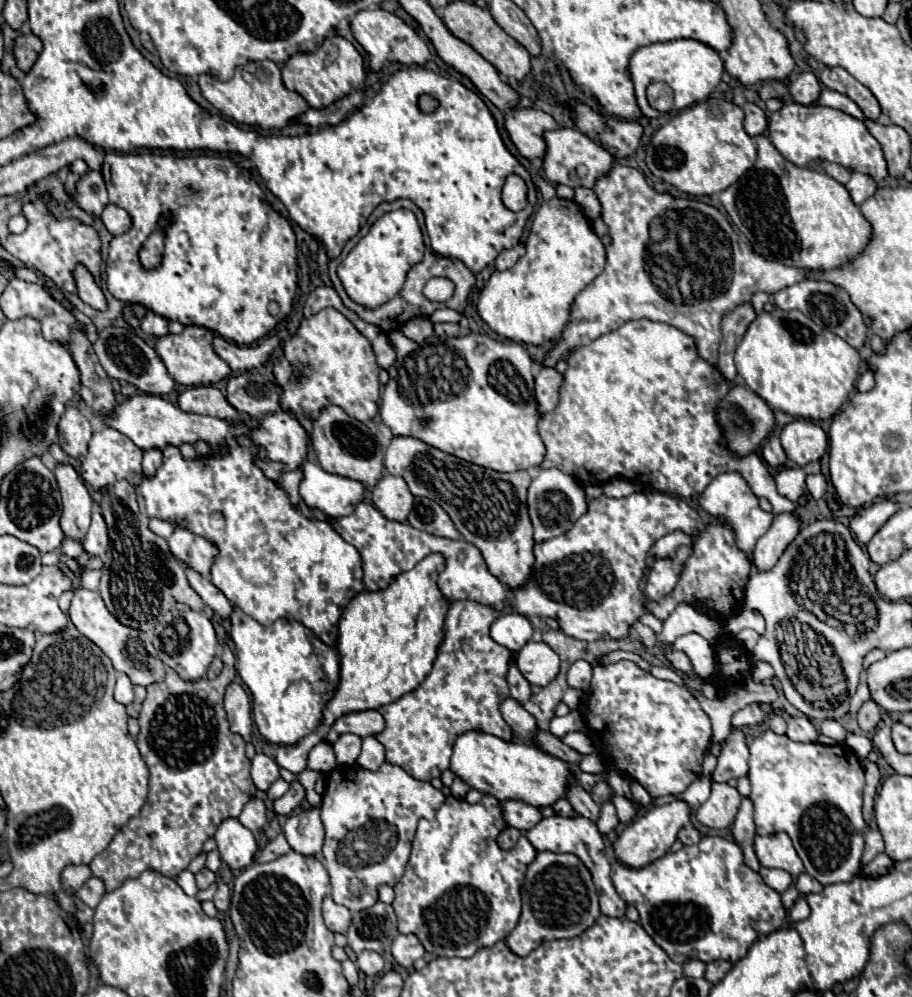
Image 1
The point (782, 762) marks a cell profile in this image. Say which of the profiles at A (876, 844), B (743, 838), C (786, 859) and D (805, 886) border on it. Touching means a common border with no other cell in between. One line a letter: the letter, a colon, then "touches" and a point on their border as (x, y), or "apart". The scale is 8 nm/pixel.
A: touches (863, 848)
B: touches (753, 814)
C: touches (792, 844)
D: touches (814, 877)

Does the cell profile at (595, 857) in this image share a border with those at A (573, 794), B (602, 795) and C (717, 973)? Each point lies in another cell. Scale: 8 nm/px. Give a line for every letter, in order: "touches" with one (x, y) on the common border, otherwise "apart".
A: touches (587, 817)
B: apart
C: apart

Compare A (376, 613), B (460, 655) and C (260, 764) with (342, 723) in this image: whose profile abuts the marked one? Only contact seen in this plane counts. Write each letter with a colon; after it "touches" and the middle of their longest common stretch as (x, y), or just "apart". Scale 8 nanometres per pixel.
A: touches (352, 711)
B: touches (384, 722)
C: apart

